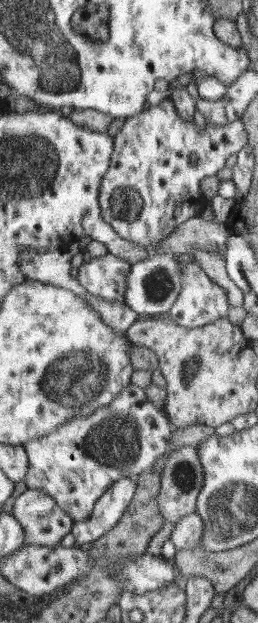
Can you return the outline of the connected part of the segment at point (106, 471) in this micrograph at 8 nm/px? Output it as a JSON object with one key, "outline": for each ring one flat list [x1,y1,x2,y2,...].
{"outline":[[130,383,109,406,98,408,95,414,73,418,62,424,54,433,30,440,23,445,30,464,26,485,30,489,44,489,51,494,65,512,76,521,86,521,93,514,98,499,122,478,137,479,152,468,174,443,172,424,156,404,148,400,144,388]]}

